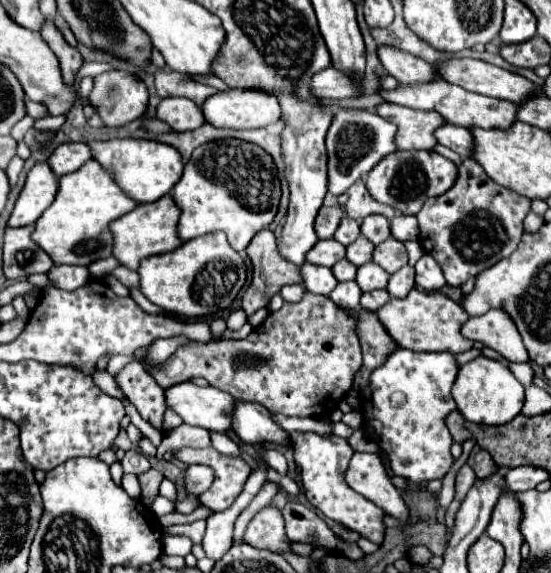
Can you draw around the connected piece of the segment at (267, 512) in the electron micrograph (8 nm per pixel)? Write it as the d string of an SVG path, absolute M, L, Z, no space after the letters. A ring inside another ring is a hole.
M264 508L260 510L248 524L244 542L254 548L264 548L270 552L288 552L290 540L284 532L284 520L280 510Z

